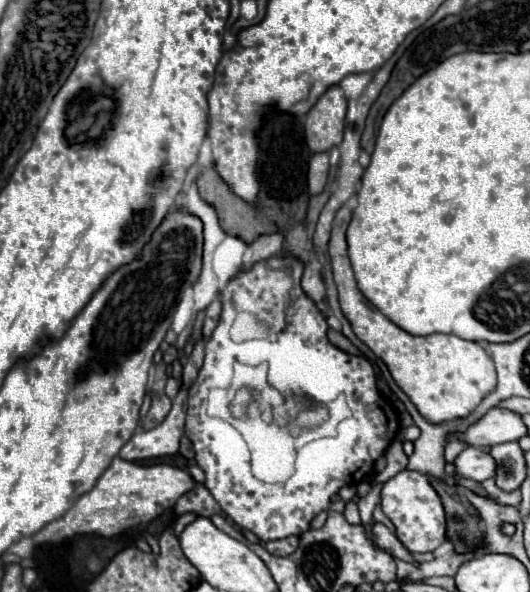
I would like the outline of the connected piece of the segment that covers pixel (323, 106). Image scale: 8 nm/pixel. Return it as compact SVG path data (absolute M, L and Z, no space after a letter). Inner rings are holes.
M330 86L304 120L306 142L312 152L328 152L342 142L346 98L340 86Z

